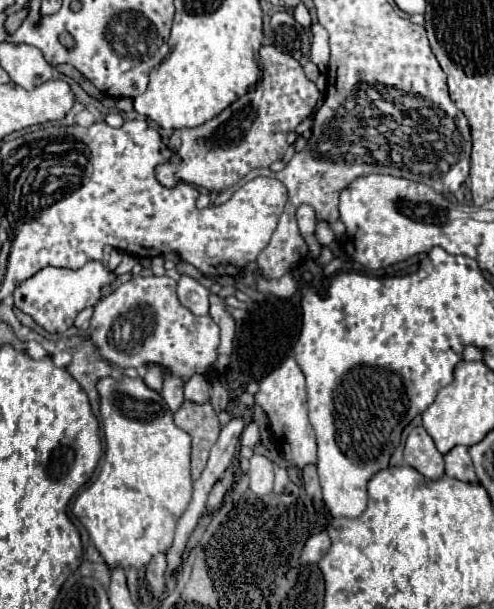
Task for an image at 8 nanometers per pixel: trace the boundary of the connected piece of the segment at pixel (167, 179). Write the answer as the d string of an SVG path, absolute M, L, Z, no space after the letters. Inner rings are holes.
M261 47L259 55L261 55L261 61L263 61L263 77L253 91L249 91L245 97L231 103L223 113L209 119L207 123L193 127L193 129L173 131L173 135L169 137L169 143L167 143L169 151L173 153L171 161L155 167L155 177L161 185L175 187L179 181L183 181L183 183L191 183L191 185L197 185L197 187L205 187L213 193L221 193L227 187L235 185L251 169L269 167L273 161L283 159L283 155L289 147L287 133L295 131L295 127L305 117L311 115L311 111L317 107L321 93L315 87L315 83L305 77L303 67L291 55L277 51L275 47Z

